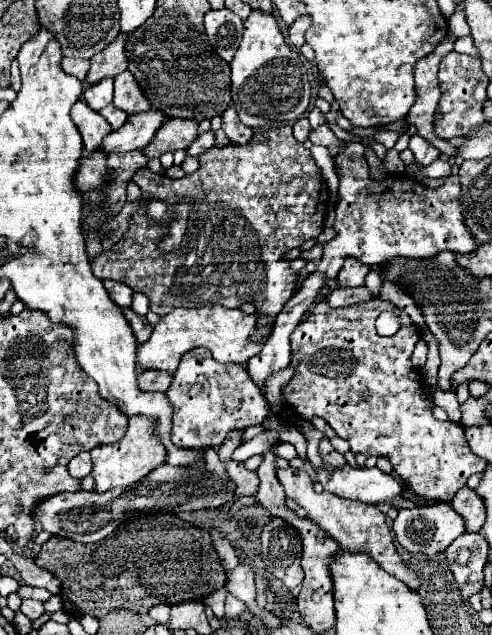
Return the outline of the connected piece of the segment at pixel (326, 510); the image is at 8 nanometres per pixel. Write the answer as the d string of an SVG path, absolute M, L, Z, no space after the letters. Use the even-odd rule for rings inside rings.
M277 469L277 479L285 489L285 495L293 501L299 503L299 507L303 507L307 511L307 517L311 521L315 521L327 535L333 535L333 539L339 543L341 551L365 551L371 559L375 559L389 575L397 577L399 581L407 583L411 589L419 587L419 579L417 575L407 569L407 565L403 563L403 559L399 557L395 545L393 545L393 537L391 531L385 523L385 515L375 507L375 505L367 505L367 503L357 503L351 499L343 499L337 497L333 493L315 493L313 491L313 481L307 475L307 471L303 469Z

